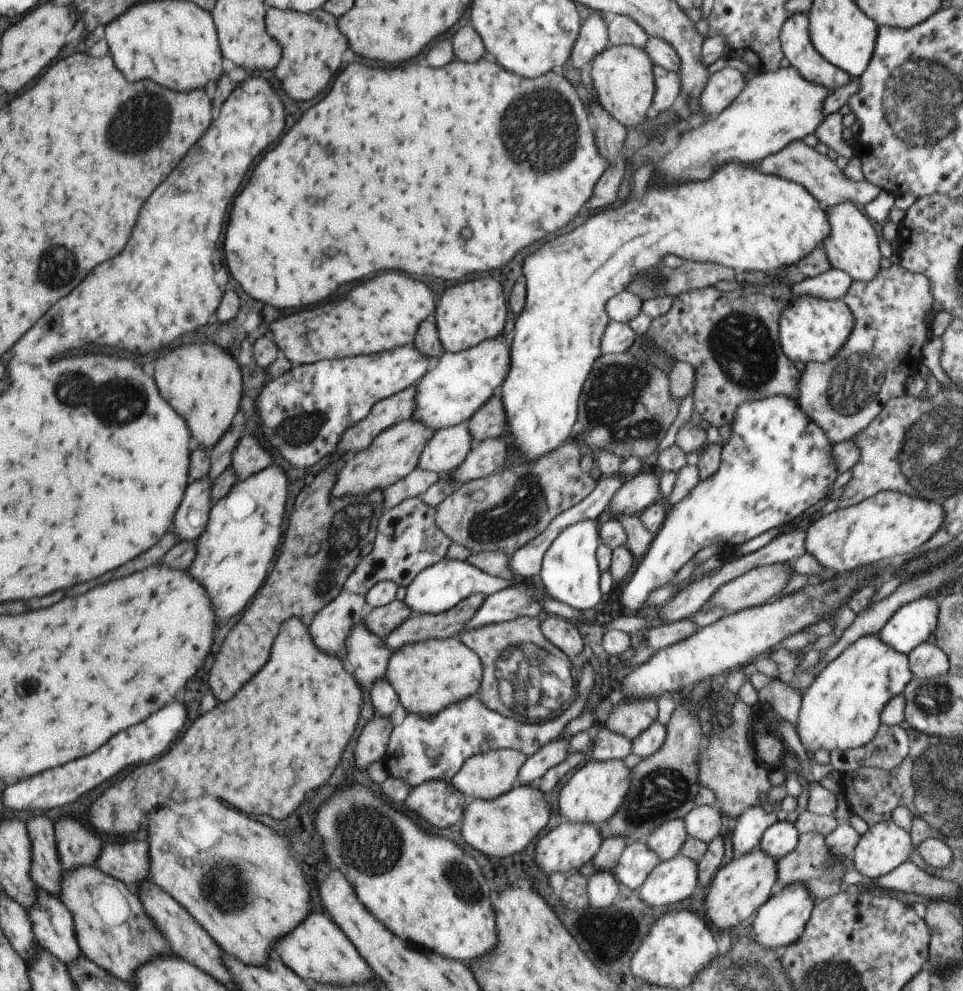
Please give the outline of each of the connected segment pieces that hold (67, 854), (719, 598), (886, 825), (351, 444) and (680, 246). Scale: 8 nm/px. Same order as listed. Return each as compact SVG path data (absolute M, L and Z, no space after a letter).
M76 817L56 819L57 837L67 872L82 866L94 866L104 852L102 833L88 830Z
M788 562L757 567L721 586L704 607L725 609L727 615L758 607L773 600L791 579L794 567Z
M893 821L870 825L856 844L852 860L865 881L878 879L906 863L915 850L911 834Z
M416 385L376 403L364 420L360 420L344 434L338 448L339 452L356 452L356 450L360 452L368 448L381 432L411 418L416 408L414 396L416 396Z
M729 163L717 169L716 176L712 176L712 180L706 182L692 182L692 184L682 184L682 186L670 186L670 188L660 188L653 180L650 184L654 184L652 188L648 188L646 198L642 200L634 200L632 204L624 204L624 208L612 208L612 212L604 212L604 216L596 216L586 220L582 226L574 228L568 234L562 234L550 242L546 242L540 250L536 250L536 256L530 254L524 262L524 274L526 274L526 298L523 311L518 315L514 328L514 338L511 344L512 366L511 371L508 372L508 378L504 380L503 387L500 388L500 396L502 396L502 404L507 410L508 416L508 432L512 434L514 442L511 445L511 451L520 450L520 456L524 460L538 460L548 452L556 451L560 448L568 436L572 434L572 426L578 420L578 398L582 394L582 386L592 370L592 366L596 363L598 356L600 356L600 336L607 329L607 325L611 322L606 314L606 305L608 300L611 300L616 294L624 291L626 286L635 277L648 268L653 268L658 265L661 258L667 255L673 255L682 258L686 261L693 261L696 263L713 263L727 268L732 268L736 273L762 271L767 274L772 274L773 271L778 271L783 267L794 267L797 263L802 262L811 254L818 246L822 246L824 241L828 240L832 234L832 228L829 216L822 210L822 204L816 202L816 198L812 198L814 194L810 190L804 188L803 185L797 184L795 181L788 181L780 176L766 174L755 166L746 166L739 163Z

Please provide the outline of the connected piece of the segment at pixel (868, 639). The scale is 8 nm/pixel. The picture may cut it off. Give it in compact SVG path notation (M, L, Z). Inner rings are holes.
M869 635L848 646L840 656L832 660L816 677L801 696L801 706L795 728L804 749L815 754L819 749L850 751L871 743L882 727L882 713L887 704L896 696L903 695L915 674L910 666L910 658L888 645L876 635Z

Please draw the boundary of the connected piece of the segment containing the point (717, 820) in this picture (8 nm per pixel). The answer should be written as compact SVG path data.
M707 805L695 807L683 819L687 828L687 836L696 838L706 845L712 843L722 827L722 813Z

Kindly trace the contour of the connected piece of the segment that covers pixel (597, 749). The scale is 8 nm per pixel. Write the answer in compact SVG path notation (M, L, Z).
M603 727L594 740L592 760L604 763L610 760L624 760L631 754L632 741Z

